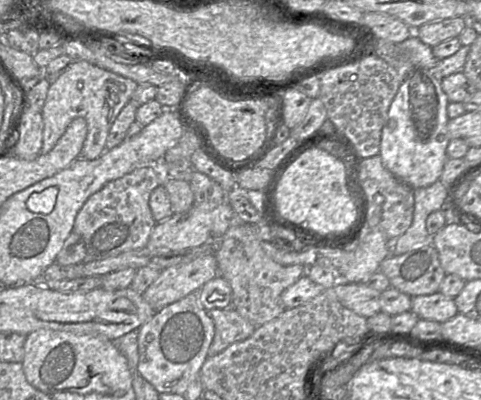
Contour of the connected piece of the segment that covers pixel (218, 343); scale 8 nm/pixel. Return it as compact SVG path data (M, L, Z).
M233 307L214 308L207 312L215 325L215 335L209 347L209 356L222 352L237 341L249 338L257 328Z

